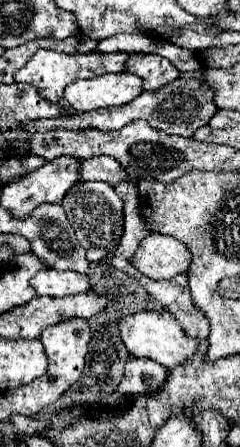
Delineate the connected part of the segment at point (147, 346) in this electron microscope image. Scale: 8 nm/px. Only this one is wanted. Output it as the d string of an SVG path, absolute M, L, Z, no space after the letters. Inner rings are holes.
M138 312L124 318L118 318L116 322L120 330L120 338L134 358L150 358L166 368L172 368L176 364L182 364L186 358L190 358L196 352L196 340L188 338L180 324L172 318L168 312Z

